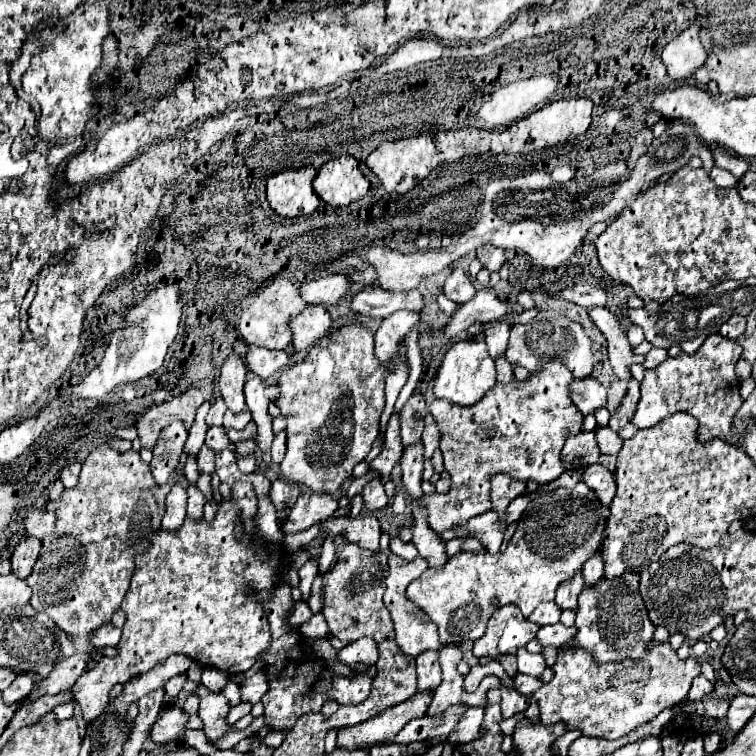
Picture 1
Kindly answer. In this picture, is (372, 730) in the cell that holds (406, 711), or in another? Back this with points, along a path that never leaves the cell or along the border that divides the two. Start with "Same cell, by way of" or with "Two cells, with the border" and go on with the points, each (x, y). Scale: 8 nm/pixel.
Same cell, by way of (391, 729)

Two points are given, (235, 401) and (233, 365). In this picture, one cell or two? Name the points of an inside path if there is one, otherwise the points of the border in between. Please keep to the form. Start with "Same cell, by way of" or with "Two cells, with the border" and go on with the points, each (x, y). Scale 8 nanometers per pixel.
Same cell, by way of (234, 383)

